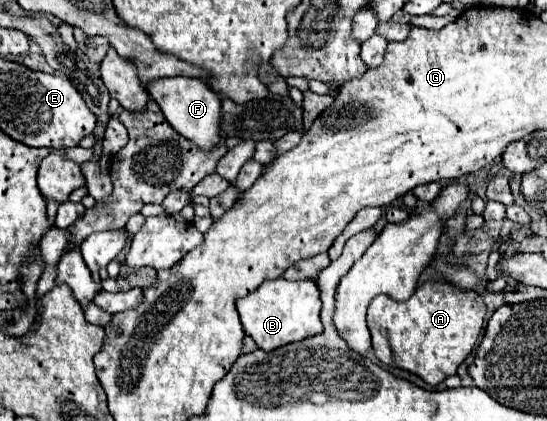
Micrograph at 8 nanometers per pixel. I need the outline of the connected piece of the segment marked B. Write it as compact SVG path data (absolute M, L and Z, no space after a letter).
M283 277L265 281L255 293L237 299L237 311L245 333L263 351L273 351L277 347L303 341L311 335L321 333L321 299L319 289L313 281L287 281Z

